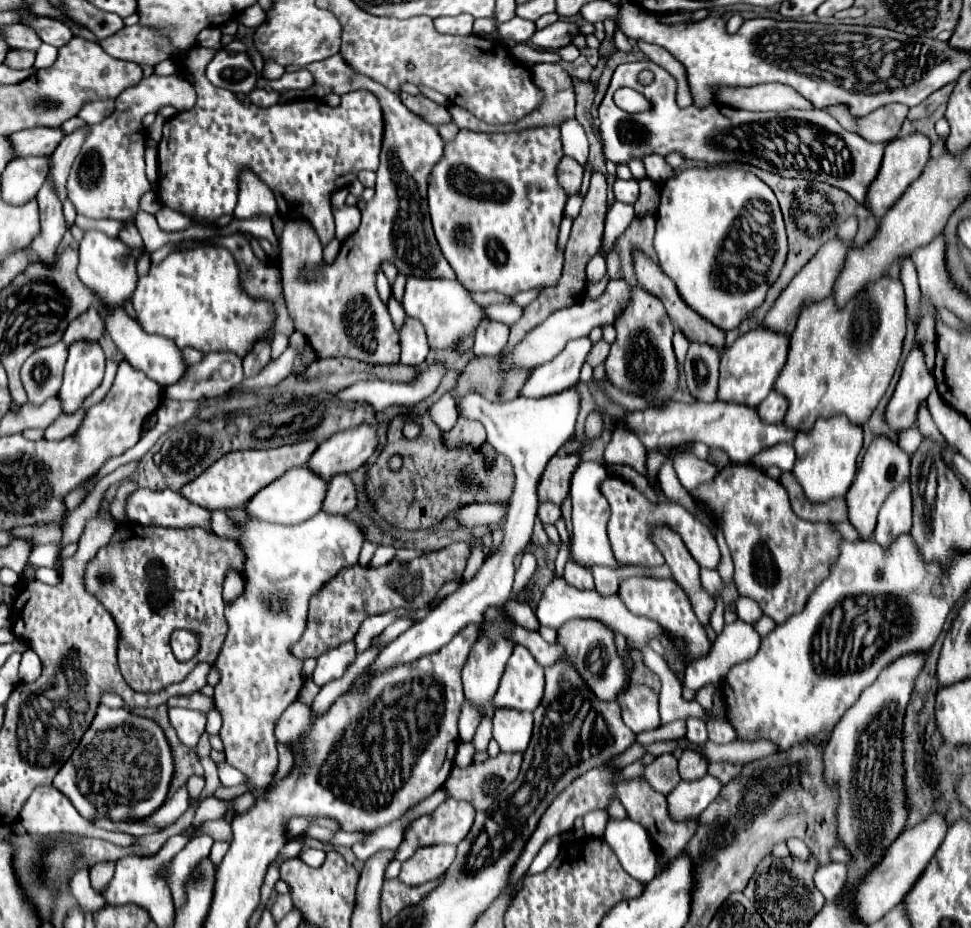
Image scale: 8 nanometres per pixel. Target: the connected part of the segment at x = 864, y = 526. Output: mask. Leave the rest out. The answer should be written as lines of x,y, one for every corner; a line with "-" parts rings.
878,434
870,446
866,448
866,454
862,458
862,464
856,472
856,480
852,482
848,494
846,494
846,502
848,502
848,518
850,522
856,526
856,530
860,532
862,540
868,540
870,534
874,532
876,526
876,518
878,518
878,510
882,506
882,502
886,500
886,496
910,474
910,456
898,446
898,442
894,442
890,436
886,434

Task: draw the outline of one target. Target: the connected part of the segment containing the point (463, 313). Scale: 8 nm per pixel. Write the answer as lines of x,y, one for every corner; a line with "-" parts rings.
410,276
406,282
406,292
402,300
402,308
408,316
418,318
428,336
430,350
448,350
452,352
462,338
474,336
480,322
486,320
484,306
478,306
474,298
470,298
470,292
458,282
448,278
416,278

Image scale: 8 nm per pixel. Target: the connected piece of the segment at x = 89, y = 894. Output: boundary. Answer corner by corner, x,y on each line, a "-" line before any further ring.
82,868
82,870
76,872
76,876
70,882
70,892
76,896
76,900
82,900
84,906
88,906
92,902
92,898
98,898
92,890
90,870
88,868

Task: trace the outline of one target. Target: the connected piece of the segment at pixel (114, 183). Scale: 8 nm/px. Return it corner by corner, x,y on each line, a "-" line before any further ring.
150,76
144,78
138,86
124,90
118,98
116,98
116,108
112,112
112,116
108,116
106,120
102,120
100,124
94,124
86,142
82,144
80,154
76,156
68,182
66,182
66,190
68,190
68,198
70,202
76,206
78,214
84,214
88,218
114,218
114,220
130,220
134,218
134,214
140,208
140,198
152,190
152,184
148,182
146,174
144,174
144,146
146,146
146,130
144,130
144,116
148,112
158,112
158,108
162,106
174,106
174,108
182,108
182,110
190,110
194,108
196,102
196,94
194,94
194,86
190,86
188,80
184,80
182,76

